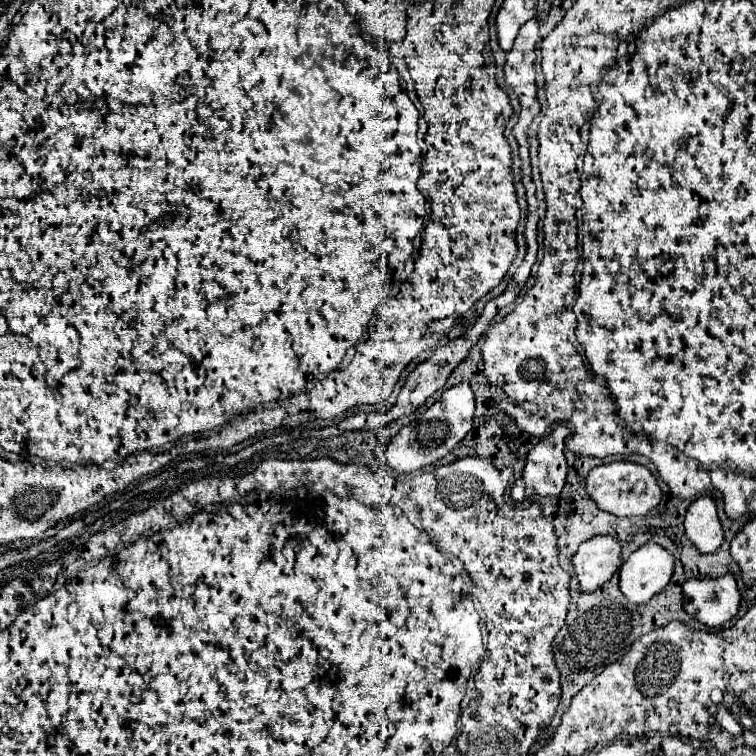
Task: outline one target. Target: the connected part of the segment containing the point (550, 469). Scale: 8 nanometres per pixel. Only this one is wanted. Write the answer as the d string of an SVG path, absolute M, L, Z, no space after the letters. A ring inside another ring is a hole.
M556 426L548 436L544 436L526 456L526 466L522 472L522 478L518 478L512 486L512 500L524 502L526 498L538 494L538 496L558 496L560 490L566 484L566 456L564 456L564 440L570 436L570 430L566 426Z

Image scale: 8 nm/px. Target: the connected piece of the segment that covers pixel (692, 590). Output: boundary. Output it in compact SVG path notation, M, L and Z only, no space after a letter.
M732 574L724 578L690 578L682 584L682 608L700 624L714 628L736 616L740 592Z

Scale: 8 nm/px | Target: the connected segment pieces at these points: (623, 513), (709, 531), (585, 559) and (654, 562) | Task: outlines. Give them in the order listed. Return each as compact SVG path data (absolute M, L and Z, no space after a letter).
M628 460L610 462L592 468L586 478L586 494L590 496L590 500L598 504L600 510L620 518L642 518L662 500L662 492L650 470Z
M700 496L690 504L684 528L688 540L694 544L694 548L700 554L712 554L724 544L724 534L716 514L716 504L710 496Z
M594 536L580 544L572 564L578 588L590 594L620 568L620 544L612 536Z
M644 544L620 568L620 590L632 604L646 604L672 578L674 558L658 544Z

